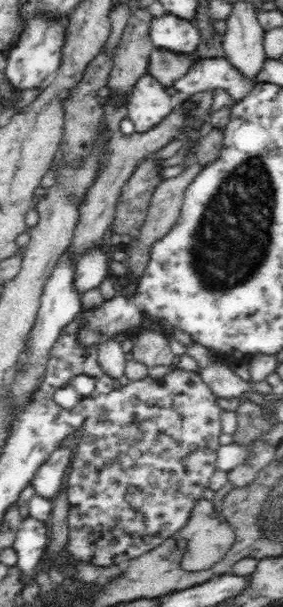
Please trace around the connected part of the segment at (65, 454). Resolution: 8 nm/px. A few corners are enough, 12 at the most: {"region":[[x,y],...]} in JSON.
{"region":[[58,447],[31,482],[53,500],[63,486],[72,449]]}

